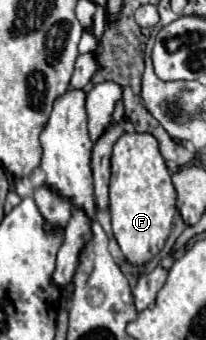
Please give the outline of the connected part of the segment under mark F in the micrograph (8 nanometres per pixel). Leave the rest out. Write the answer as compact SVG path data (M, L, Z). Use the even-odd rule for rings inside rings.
M124 132L112 150L110 216L114 238L130 264L146 264L164 248L176 214L176 190L158 140L152 134Z

